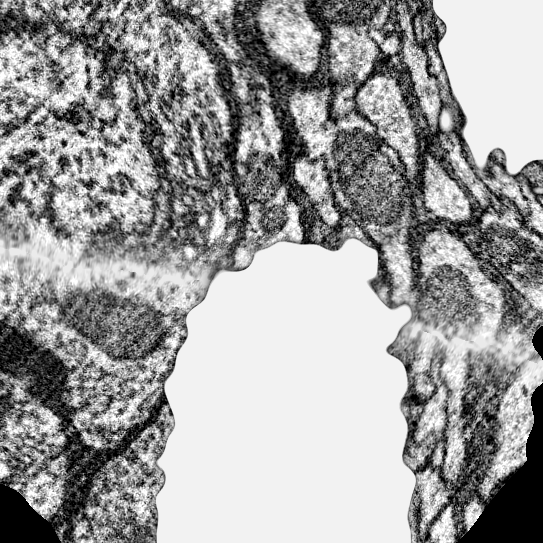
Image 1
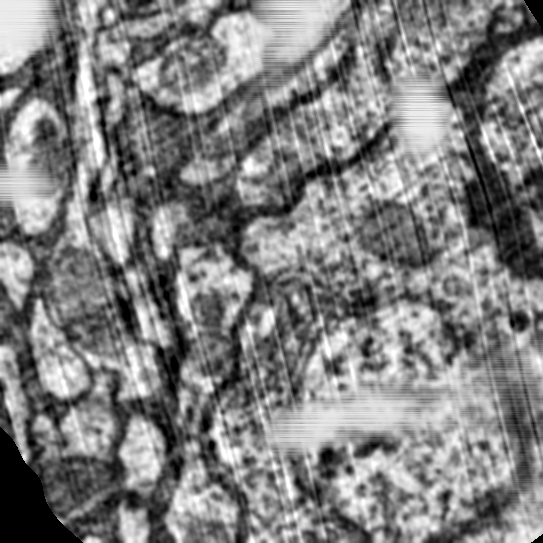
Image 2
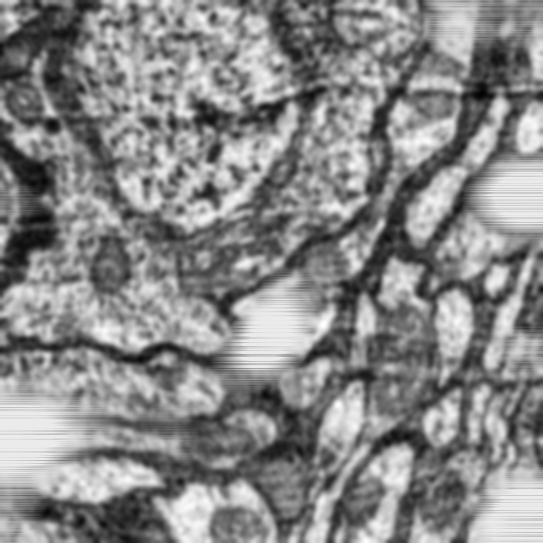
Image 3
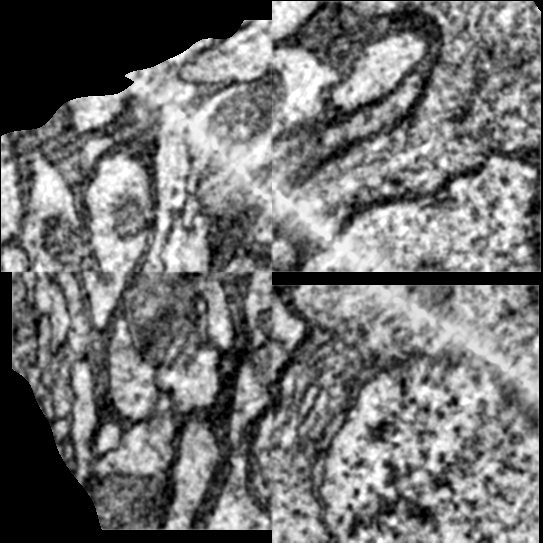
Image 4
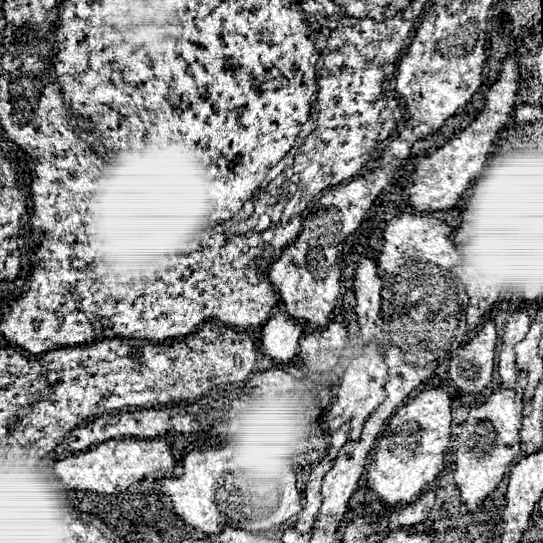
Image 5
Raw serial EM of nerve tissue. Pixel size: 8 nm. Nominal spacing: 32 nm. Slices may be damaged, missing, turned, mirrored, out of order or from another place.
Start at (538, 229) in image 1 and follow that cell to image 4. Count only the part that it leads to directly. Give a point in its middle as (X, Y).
(13, 266)

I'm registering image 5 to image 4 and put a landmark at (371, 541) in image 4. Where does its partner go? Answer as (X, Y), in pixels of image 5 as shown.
(283, 56)

